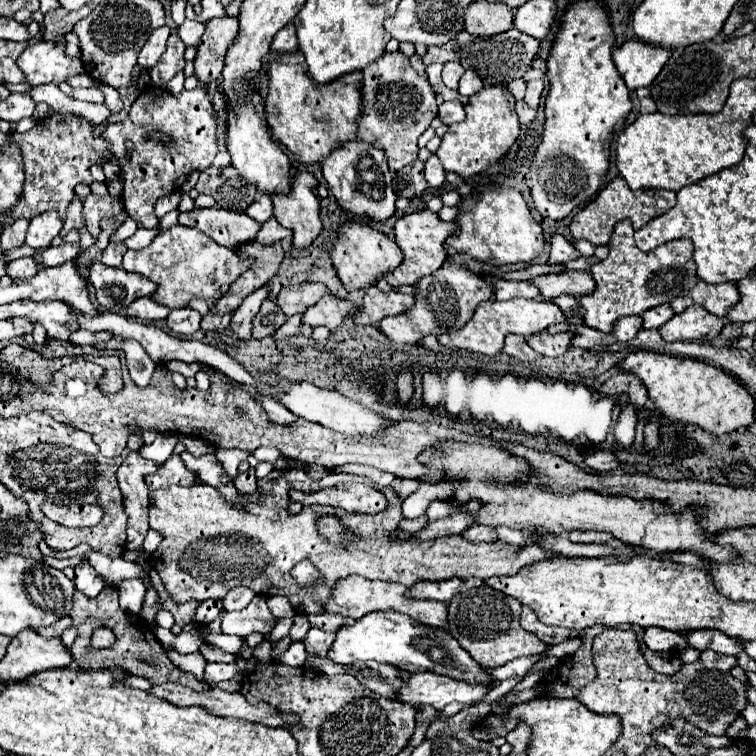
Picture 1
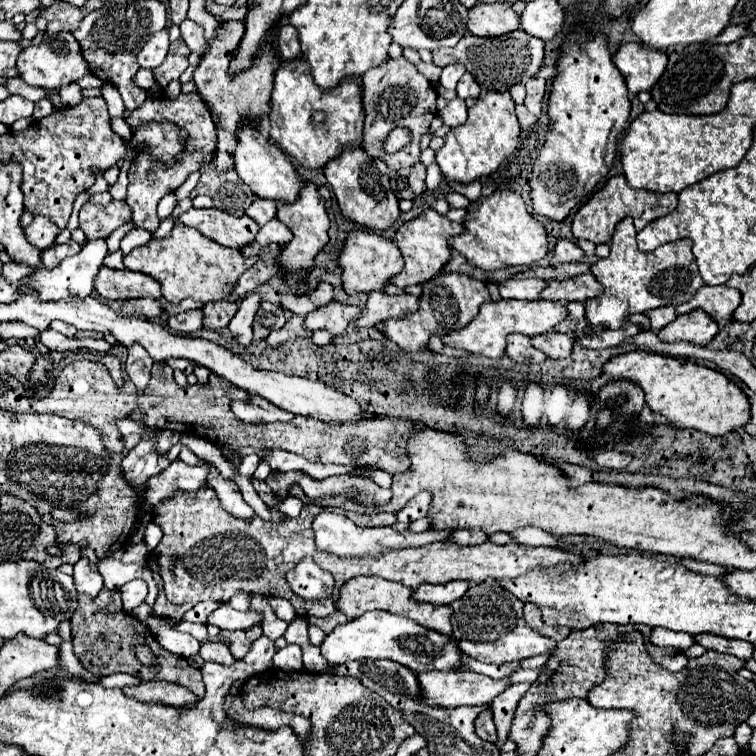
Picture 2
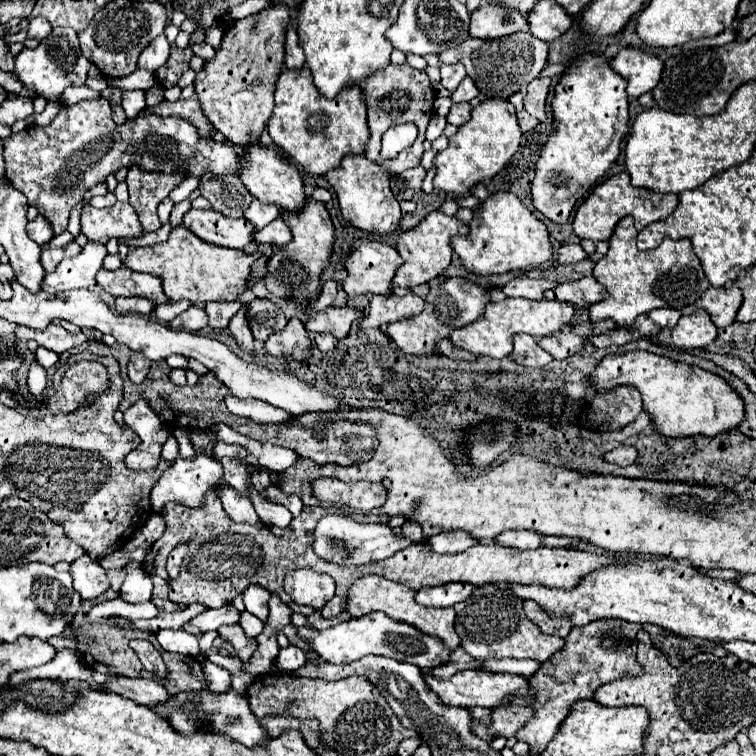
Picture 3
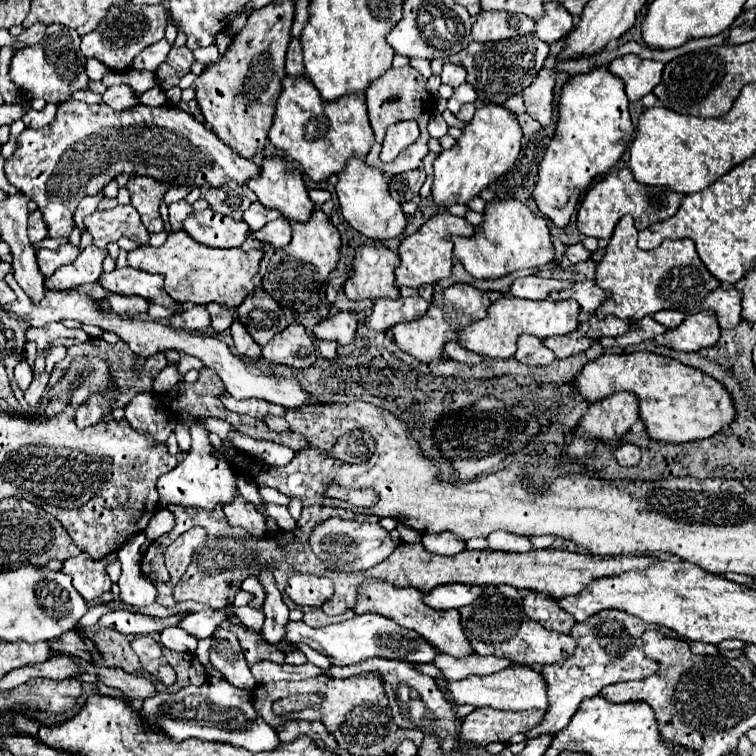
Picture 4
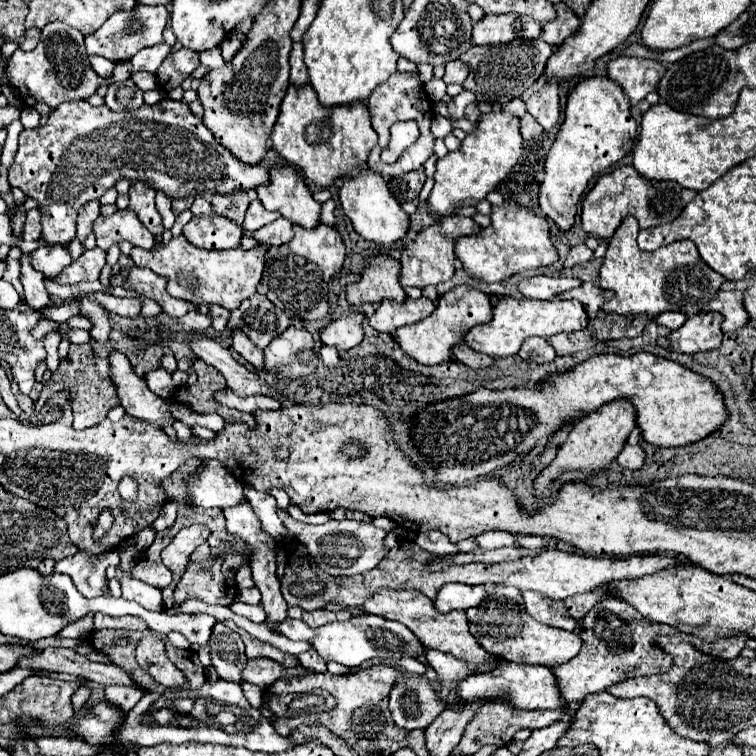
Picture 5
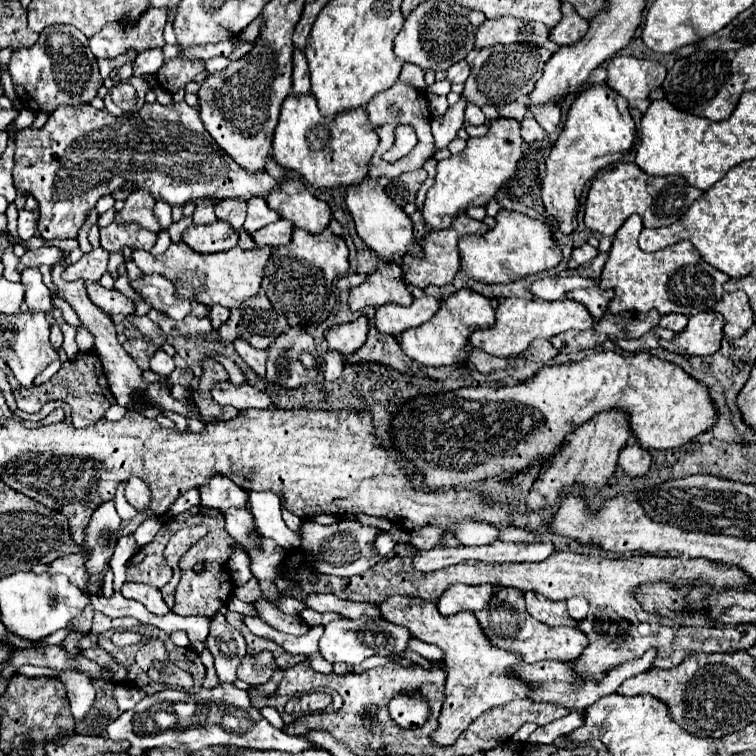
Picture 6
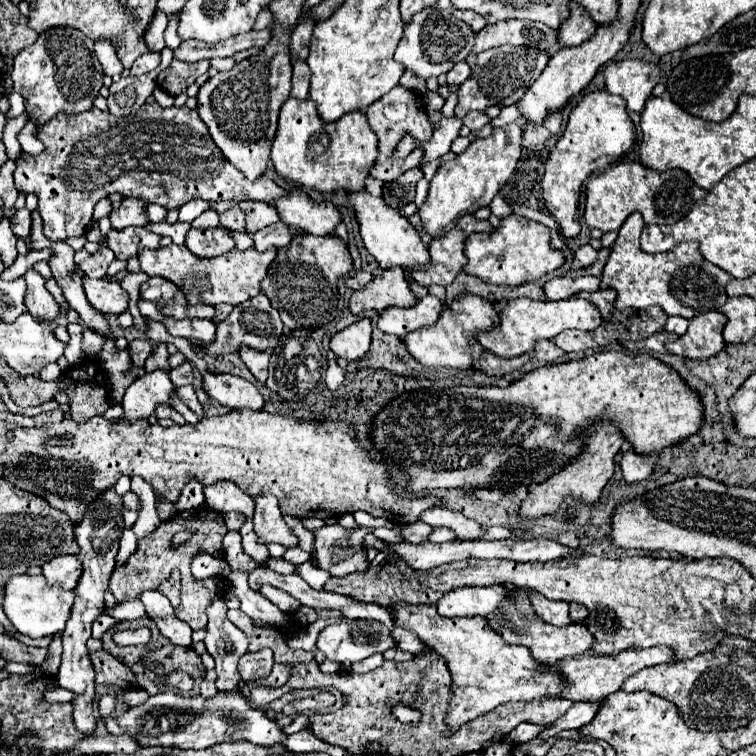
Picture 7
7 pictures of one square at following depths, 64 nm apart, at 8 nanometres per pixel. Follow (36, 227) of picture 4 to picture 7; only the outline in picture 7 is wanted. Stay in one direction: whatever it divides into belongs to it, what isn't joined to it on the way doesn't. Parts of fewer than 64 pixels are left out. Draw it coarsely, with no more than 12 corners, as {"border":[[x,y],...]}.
{"border":[[28,208],[12,216],[12,232],[20,238],[30,236],[32,224]]}

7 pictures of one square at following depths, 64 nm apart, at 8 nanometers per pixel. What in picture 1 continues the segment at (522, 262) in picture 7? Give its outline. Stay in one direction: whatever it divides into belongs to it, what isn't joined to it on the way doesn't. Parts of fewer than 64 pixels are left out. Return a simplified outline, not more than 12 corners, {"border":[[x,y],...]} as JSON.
{"border":[[508,186],[462,202],[446,246],[490,266],[530,264],[546,244]]}

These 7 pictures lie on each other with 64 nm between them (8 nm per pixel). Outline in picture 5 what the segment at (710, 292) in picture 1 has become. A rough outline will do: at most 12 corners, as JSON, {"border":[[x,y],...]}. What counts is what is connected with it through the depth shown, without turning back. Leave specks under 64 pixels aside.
{"border":[[720,290],[708,310],[720,312],[724,332],[736,332],[750,322],[744,296]]}

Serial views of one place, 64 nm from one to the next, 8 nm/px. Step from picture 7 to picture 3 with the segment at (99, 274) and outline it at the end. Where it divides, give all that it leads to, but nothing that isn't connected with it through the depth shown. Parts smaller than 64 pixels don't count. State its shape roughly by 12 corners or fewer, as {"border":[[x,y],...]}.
{"border":[[88,242],[74,258],[45,274],[42,290],[56,295],[90,288],[106,246]]}

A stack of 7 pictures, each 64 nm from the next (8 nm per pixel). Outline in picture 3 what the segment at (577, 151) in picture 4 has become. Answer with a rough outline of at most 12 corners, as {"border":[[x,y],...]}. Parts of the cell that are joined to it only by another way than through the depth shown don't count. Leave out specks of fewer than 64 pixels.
{"border":[[602,56],[564,72],[534,208],[566,224],[628,138],[624,78]]}

